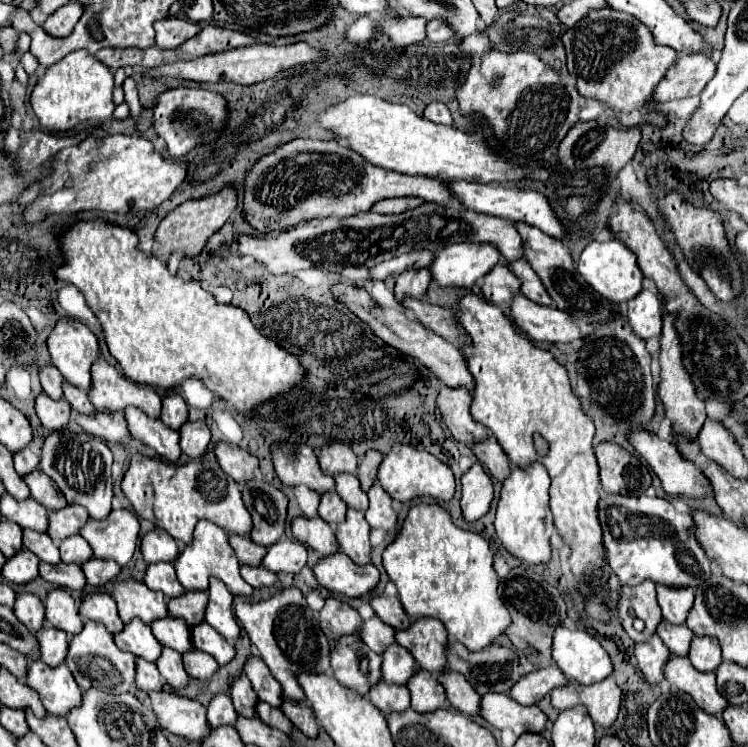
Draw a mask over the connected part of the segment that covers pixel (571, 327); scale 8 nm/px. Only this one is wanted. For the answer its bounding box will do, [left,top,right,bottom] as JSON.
[509,295,583,343]

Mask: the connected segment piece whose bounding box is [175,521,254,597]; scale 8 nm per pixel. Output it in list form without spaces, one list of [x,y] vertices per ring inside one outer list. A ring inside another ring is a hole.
[[[199,521],[195,527],[195,535],[191,545],[187,545],[181,551],[181,557],[175,559],[175,569],[177,569],[177,579],[179,583],[183,583],[183,587],[187,591],[195,591],[195,589],[207,589],[209,587],[209,579],[217,577],[221,579],[227,589],[233,595],[250,597],[253,593],[253,587],[247,585],[241,575],[239,575],[239,561],[229,545],[229,537],[223,529],[219,529],[215,523],[211,521]]]

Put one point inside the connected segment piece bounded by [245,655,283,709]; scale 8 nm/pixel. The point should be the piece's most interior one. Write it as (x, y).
(267, 688)

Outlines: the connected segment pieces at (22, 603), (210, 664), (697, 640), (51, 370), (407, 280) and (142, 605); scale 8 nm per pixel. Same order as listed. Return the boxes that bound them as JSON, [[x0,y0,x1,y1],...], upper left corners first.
[[13,593,45,631],[183,649,219,681],[689,637,721,671],[41,365,65,401],[395,269,431,307],[113,579,169,625]]

